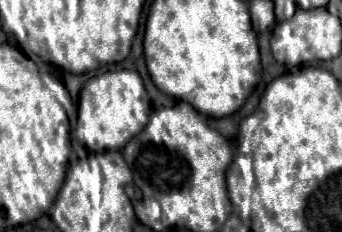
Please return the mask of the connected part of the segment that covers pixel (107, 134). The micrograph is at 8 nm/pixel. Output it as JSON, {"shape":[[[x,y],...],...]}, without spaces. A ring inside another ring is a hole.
{"shape":[[[136,70],[104,72],[102,76],[90,78],[80,92],[74,136],[91,152],[122,150],[124,144],[146,126],[149,115],[150,100]]]}

